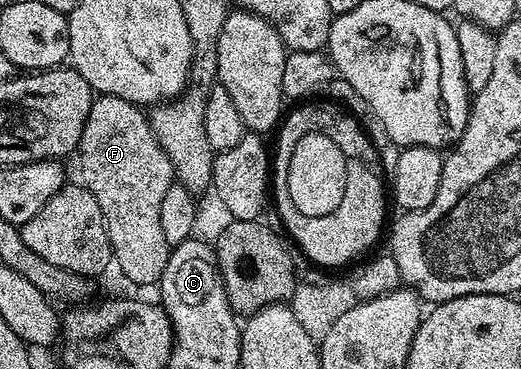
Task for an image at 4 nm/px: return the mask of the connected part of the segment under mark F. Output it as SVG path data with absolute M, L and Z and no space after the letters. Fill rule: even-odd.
M116 96L95 97L88 120L84 120L77 158L82 169L81 185L96 196L96 204L100 204L100 212L104 212L116 266L122 269L128 281L138 286L161 283L172 247L164 240L160 203L164 201L164 192L175 185L176 175L170 157L152 132L147 111L141 105Z

